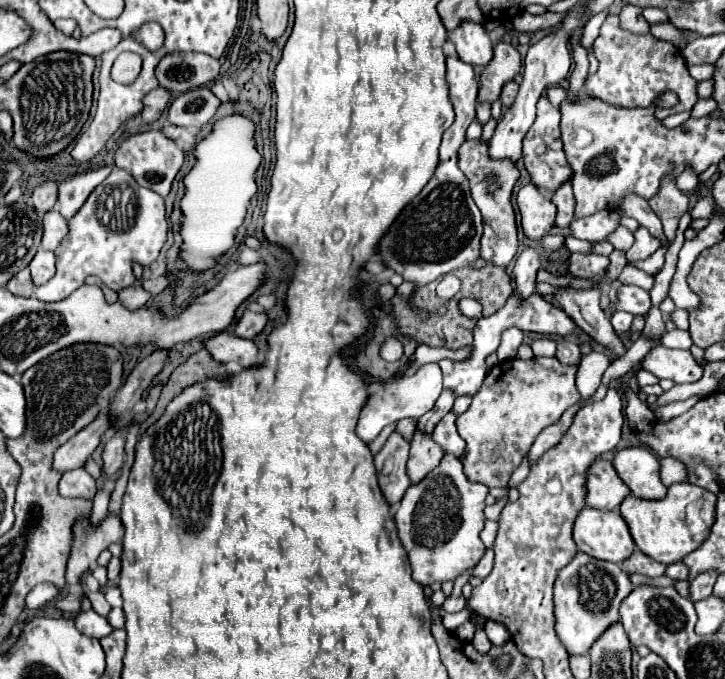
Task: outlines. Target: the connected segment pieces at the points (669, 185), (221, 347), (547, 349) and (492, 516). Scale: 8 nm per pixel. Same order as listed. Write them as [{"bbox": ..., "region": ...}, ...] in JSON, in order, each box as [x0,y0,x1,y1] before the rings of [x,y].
[{"bbox":[650,178,688,242],"region":[[[668,178],[662,180],[660,192],[650,200],[650,208],[656,212],[656,216],[662,220],[664,226],[664,234],[670,242],[674,242],[676,238],[676,230],[678,230],[678,220],[684,212],[688,212],[688,196],[684,196],[676,184]]]},{"bbox":[204,332,262,368],"region":[[[222,332],[222,334],[216,334],[214,338],[206,340],[204,346],[210,350],[212,358],[222,364],[238,362],[242,368],[262,366],[262,360],[258,358],[258,346],[252,340]]]},{"bbox":[531,338,557,357],"region":[[[540,338],[531,345],[531,348],[535,357],[554,357],[557,345],[550,338]]]},{"bbox":[486,496,508,520],"region":[[[502,496],[502,498],[498,498],[492,506],[486,506],[486,518],[488,520],[498,520],[498,516],[500,516],[500,512],[502,512],[502,506],[508,502],[508,496]]]}]

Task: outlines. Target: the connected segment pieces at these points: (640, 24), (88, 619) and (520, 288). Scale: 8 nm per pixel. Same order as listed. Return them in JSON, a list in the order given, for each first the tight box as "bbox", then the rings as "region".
[{"bbox":[620,4,650,34],"region":[[[626,4],[620,12],[620,28],[632,34],[650,34],[650,24],[642,18],[642,8]]]},{"bbox":[76,610,114,638],"region":[[[88,610],[88,612],[82,612],[78,618],[76,618],[76,628],[86,634],[86,636],[92,636],[92,638],[104,638],[108,634],[114,632],[114,628],[106,622],[106,618],[98,616],[94,610]]]},{"bbox":[514,248,540,298],"region":[[[524,248],[524,252],[518,256],[514,266],[514,280],[516,290],[514,294],[518,298],[528,298],[534,294],[536,288],[536,274],[540,270],[540,254],[534,248]]]}]

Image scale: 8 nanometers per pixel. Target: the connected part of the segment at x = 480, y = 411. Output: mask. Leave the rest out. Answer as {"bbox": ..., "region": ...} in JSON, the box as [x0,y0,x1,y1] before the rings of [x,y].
{"bbox":[456,358,580,488],"region":[[[532,358],[532,360],[506,360],[496,364],[478,394],[472,398],[470,408],[458,416],[456,426],[460,436],[466,440],[466,452],[462,456],[464,472],[472,482],[480,482],[488,488],[504,488],[512,472],[520,466],[522,456],[530,450],[534,438],[548,426],[556,424],[564,410],[580,402],[580,394],[574,384],[576,366],[560,364],[556,358]]]}

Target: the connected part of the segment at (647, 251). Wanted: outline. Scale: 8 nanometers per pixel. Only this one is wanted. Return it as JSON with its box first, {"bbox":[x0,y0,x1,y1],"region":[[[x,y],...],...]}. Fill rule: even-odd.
{"bbox":[626,226,658,260],"region":[[[638,226],[634,236],[636,236],[636,240],[634,240],[632,248],[626,252],[628,260],[642,260],[642,258],[648,258],[654,250],[658,250],[658,240],[652,238],[648,234],[648,230],[644,230],[644,226]]]}

